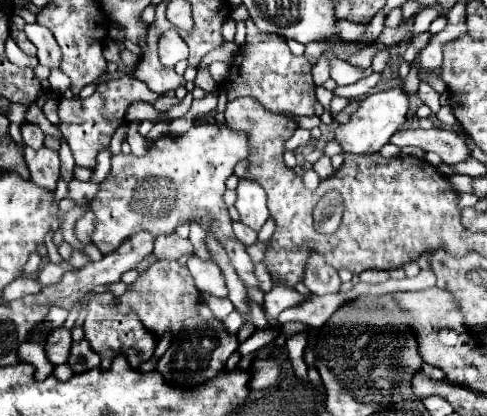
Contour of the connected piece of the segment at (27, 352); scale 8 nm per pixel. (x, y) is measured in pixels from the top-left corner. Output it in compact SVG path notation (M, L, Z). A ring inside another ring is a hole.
M41 322L35 326L33 338L23 342L19 348L19 356L23 362L29 362L35 366L35 378L37 380L45 380L51 372L53 372L53 364L49 364L49 358L45 354L45 334L49 332L49 328Z

